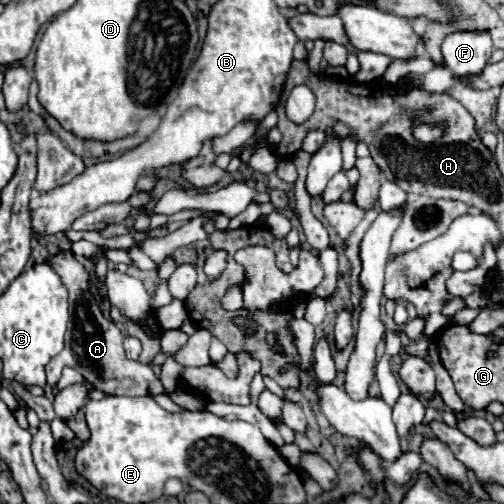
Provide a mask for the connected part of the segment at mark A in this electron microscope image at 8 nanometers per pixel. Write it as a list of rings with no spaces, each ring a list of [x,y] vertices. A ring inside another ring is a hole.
[[[72,251],[56,253],[50,261],[50,265],[56,269],[56,273],[62,277],[66,289],[68,289],[68,303],[70,303],[70,321],[66,331],[66,347],[60,355],[56,355],[48,367],[48,385],[56,385],[60,379],[60,373],[64,367],[78,369],[84,379],[98,391],[104,391],[106,395],[164,395],[164,387],[150,365],[140,365],[136,361],[130,361],[124,355],[122,347],[122,333],[120,329],[102,315],[100,301],[96,299],[96,293],[92,289],[90,277],[86,275],[84,267],[76,261]]]

